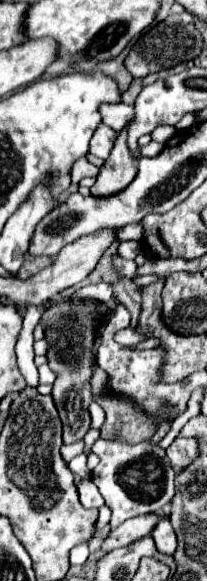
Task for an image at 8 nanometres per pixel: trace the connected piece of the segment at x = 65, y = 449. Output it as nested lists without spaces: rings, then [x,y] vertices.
[[[78,440],[76,444],[62,444],[60,452],[62,452],[62,458],[64,458],[66,462],[70,462],[74,456],[82,454],[82,448],[84,448],[84,440]]]

